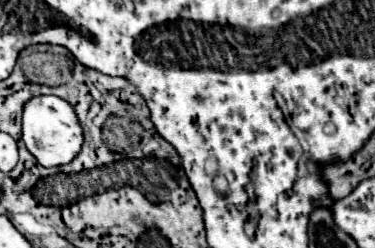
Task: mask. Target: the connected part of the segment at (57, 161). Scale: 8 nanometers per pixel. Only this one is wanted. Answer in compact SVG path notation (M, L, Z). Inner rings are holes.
M40 95L30 99L24 106L22 140L42 167L60 167L68 165L80 155L84 145L84 131L70 103L54 95Z

